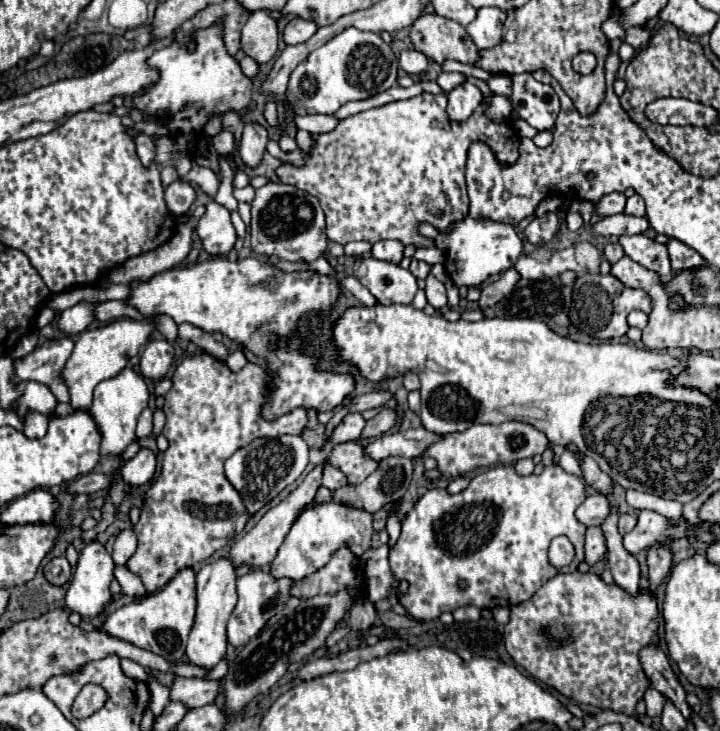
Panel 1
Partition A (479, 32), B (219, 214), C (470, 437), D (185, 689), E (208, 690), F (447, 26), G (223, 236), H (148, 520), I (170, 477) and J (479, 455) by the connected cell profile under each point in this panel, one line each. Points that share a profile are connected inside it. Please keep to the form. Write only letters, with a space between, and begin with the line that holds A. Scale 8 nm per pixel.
A
B G
C J
D E
F
H I

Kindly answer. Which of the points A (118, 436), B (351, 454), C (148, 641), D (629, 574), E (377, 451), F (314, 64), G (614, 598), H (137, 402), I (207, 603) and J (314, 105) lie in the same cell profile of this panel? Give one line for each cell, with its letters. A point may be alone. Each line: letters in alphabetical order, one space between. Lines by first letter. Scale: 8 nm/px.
A H
B
C
D
E
F J
G
I

